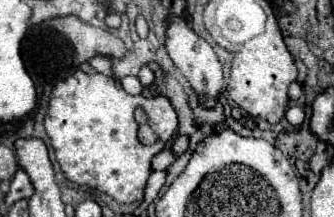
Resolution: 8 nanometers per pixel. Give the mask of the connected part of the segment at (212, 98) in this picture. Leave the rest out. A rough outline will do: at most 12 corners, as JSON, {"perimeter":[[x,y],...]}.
{"perimeter":[[169,16],[167,52],[205,108],[223,88],[221,62],[181,16]]}

